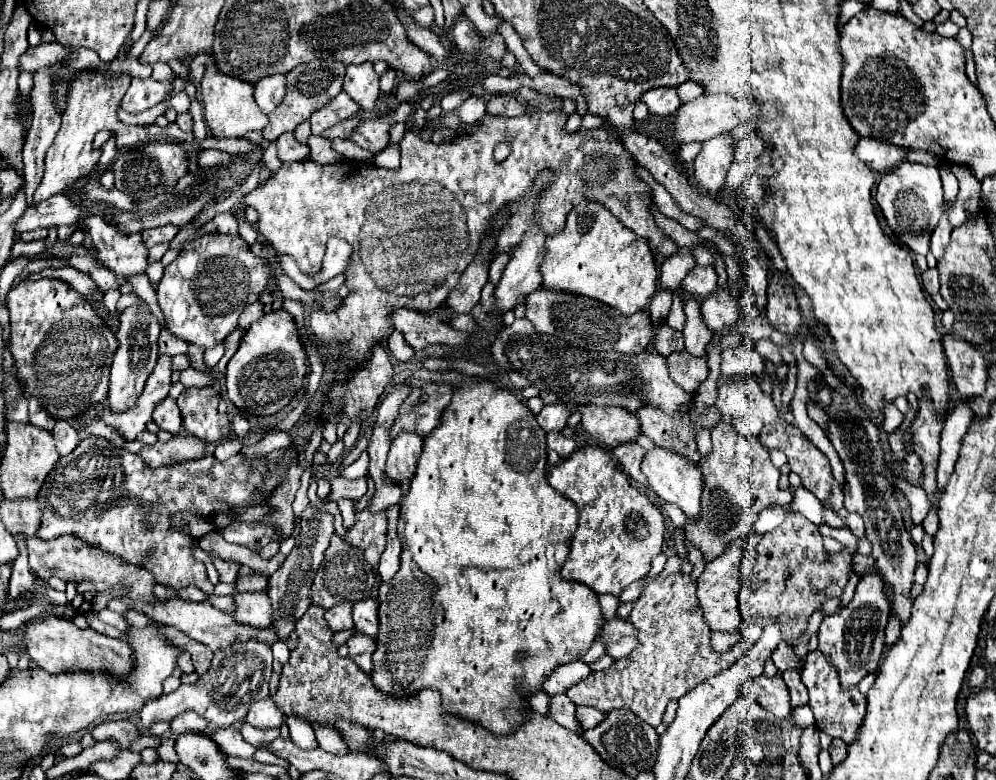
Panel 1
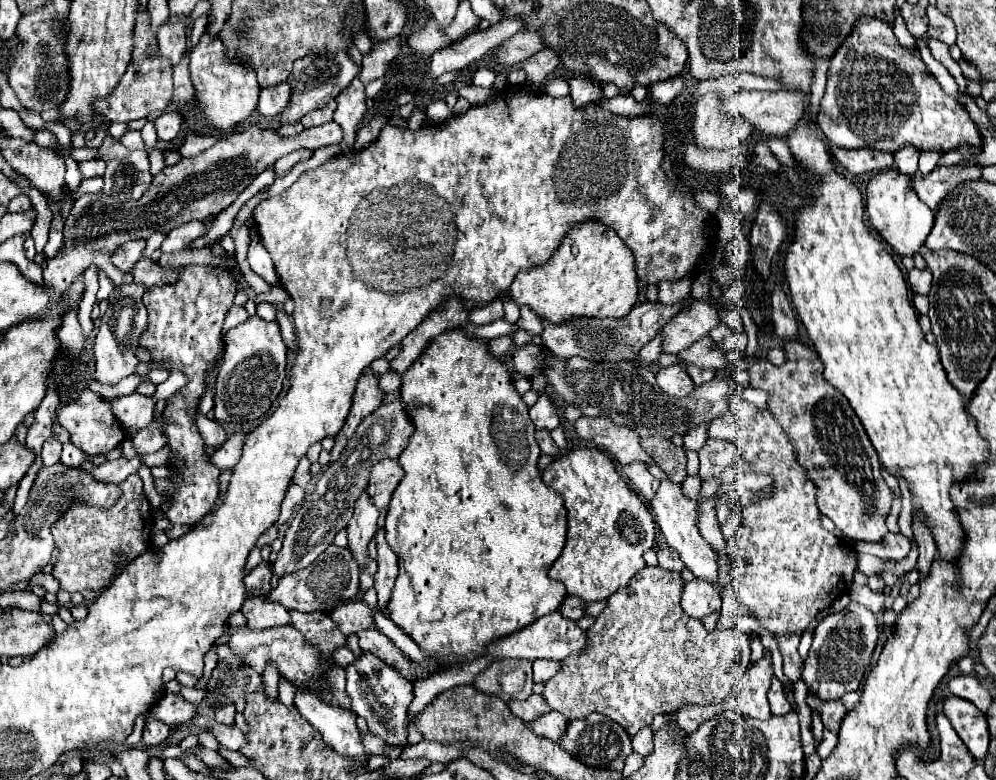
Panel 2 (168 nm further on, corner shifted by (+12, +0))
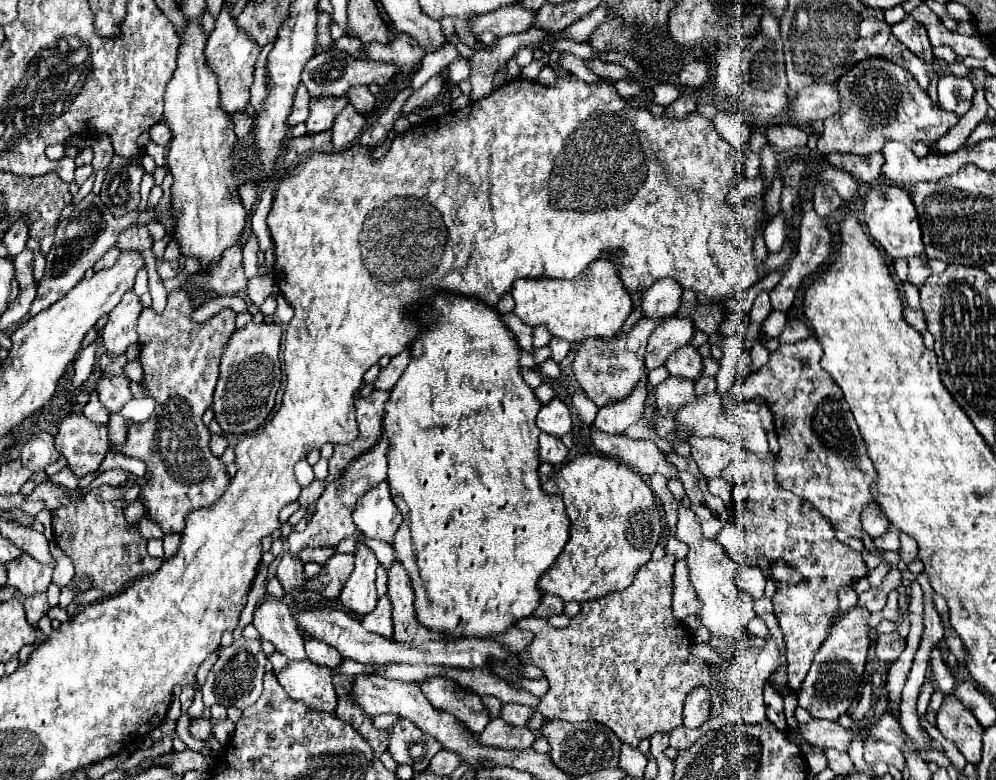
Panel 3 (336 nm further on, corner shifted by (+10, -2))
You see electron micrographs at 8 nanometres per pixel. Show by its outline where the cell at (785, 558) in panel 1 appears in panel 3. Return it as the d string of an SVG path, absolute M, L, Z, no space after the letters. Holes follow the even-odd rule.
M746 452L746 460L740 468L742 478L738 478L738 486L744 488L742 498L738 498L738 516L746 528L746 554L752 560L784 560L794 570L802 570L802 566L806 568L806 572L802 572L802 582L782 582L776 590L776 598L772 598L774 614L778 618L784 640L788 642L788 684L794 692L798 692L808 674L814 652L828 636L830 620L838 610L840 588L864 578L868 574L868 566L864 564L860 552L836 540L828 520L810 502L784 490L776 482L774 466L774 454L770 454L766 460L760 460L752 452Z

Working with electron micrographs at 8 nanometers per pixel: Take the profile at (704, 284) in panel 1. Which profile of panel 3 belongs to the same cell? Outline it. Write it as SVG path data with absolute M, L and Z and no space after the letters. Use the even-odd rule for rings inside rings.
M662 278L652 284L642 296L642 310L648 318L674 316L682 304L682 288L672 278Z

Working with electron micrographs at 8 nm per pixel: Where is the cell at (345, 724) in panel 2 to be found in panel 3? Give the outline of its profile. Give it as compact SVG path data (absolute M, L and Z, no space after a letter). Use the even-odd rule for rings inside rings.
M300 660L288 662L288 666L276 676L292 700L304 702L310 710L334 714L338 696L334 692L330 668Z

